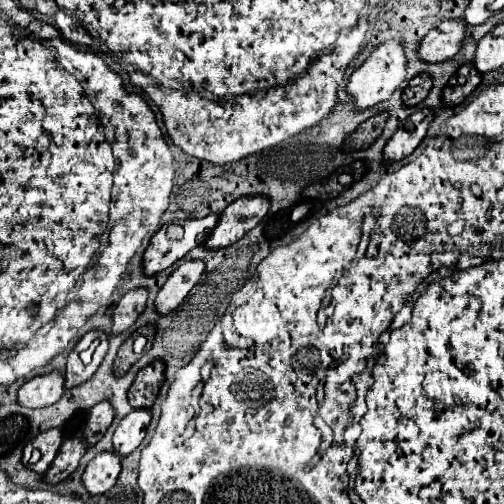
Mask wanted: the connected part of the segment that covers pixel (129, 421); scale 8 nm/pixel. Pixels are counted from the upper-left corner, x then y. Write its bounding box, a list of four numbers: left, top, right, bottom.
[112,410,150,458]

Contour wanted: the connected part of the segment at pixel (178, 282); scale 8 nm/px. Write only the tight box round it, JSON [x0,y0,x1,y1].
[154,260,204,314]

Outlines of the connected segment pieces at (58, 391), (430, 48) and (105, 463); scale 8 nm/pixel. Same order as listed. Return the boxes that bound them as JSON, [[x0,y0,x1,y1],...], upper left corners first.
[[18,372,64,408],[418,20,464,62],[82,452,120,496]]

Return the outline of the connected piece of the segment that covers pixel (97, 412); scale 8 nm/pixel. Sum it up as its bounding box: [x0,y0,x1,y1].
[82,402,114,448]

